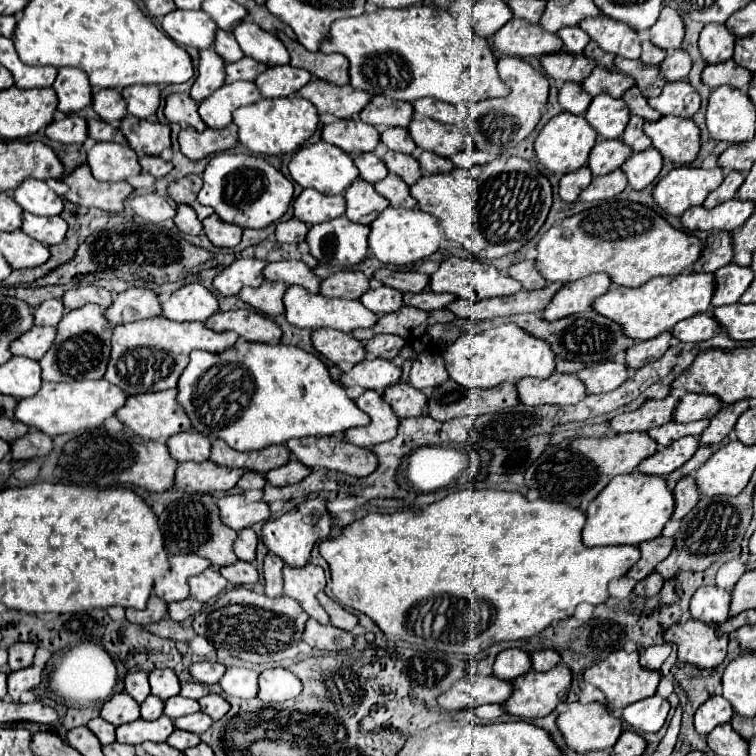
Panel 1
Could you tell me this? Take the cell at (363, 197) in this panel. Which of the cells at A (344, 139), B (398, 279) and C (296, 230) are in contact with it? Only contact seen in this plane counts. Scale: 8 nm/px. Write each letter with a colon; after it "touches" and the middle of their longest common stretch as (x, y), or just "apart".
A: apart
B: apart
C: apart

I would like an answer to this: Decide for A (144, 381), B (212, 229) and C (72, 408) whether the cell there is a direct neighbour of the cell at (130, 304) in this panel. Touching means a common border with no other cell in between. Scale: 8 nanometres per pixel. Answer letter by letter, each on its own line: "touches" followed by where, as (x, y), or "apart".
A: touches (138, 320)
B: apart
C: apart

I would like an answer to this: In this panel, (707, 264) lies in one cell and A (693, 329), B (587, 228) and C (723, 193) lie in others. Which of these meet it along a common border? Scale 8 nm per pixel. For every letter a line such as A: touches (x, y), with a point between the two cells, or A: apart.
A: apart
B: touches (698, 257)
C: apart

